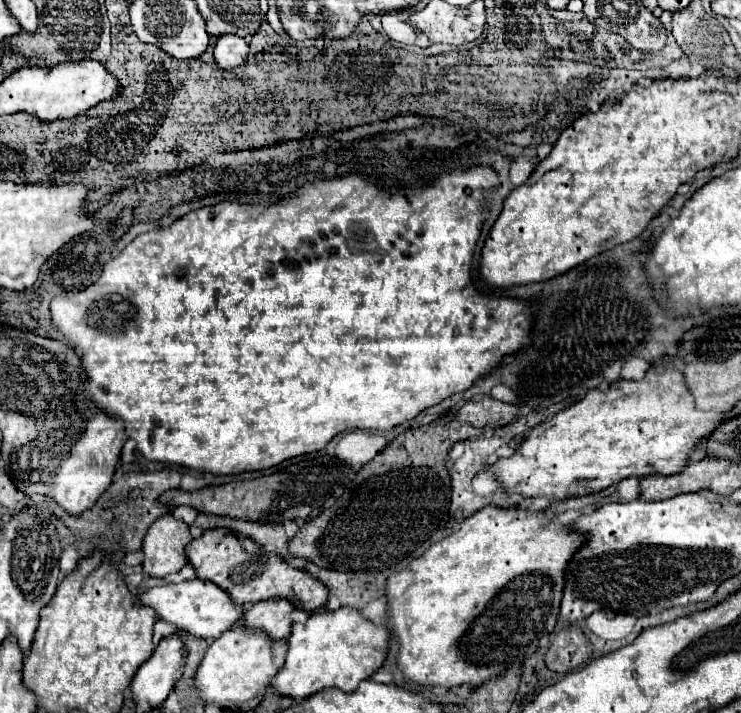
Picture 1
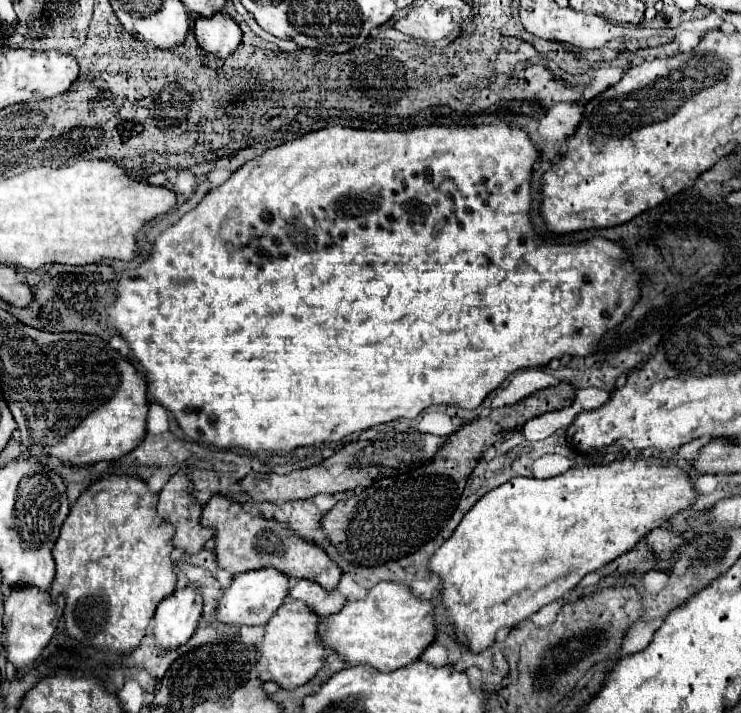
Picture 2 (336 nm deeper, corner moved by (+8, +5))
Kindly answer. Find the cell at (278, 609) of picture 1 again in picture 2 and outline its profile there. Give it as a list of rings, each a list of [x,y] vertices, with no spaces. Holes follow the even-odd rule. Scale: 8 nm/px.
[[[308,579],[294,581],[290,587],[290,597],[308,603],[308,607],[312,611],[316,611],[320,617],[338,613],[344,607],[344,603],[348,601],[346,597],[342,597],[338,593],[338,589],[326,591],[320,585],[316,585],[316,581],[308,581]]]

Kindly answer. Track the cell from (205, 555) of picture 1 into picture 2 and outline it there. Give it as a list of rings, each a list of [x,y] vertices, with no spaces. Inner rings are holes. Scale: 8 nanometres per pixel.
[[[214,495],[206,503],[202,511],[202,525],[216,529],[218,565],[226,571],[246,573],[262,567],[276,567],[288,577],[318,581],[328,591],[336,589],[342,577],[342,569],[326,555],[322,547],[312,545],[312,541],[304,541],[302,537],[296,537],[296,533],[292,533],[284,523],[266,519],[262,515],[246,513],[240,503],[224,495]]]

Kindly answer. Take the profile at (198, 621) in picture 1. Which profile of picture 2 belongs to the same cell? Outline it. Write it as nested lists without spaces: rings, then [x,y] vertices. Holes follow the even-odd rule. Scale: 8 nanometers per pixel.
[[[272,567],[240,573],[218,601],[218,619],[222,623],[234,625],[264,625],[268,623],[268,617],[272,617],[272,613],[276,613],[288,597],[288,585],[290,577]]]

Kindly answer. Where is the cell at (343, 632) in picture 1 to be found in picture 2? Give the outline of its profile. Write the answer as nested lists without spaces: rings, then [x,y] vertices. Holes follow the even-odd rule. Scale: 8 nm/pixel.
[[[394,581],[376,585],[364,599],[348,601],[340,613],[324,621],[328,621],[326,631],[322,631],[322,643],[326,647],[344,655],[348,665],[368,663],[378,671],[396,671],[418,661],[424,649],[436,639],[432,601],[416,597],[408,585]]]

